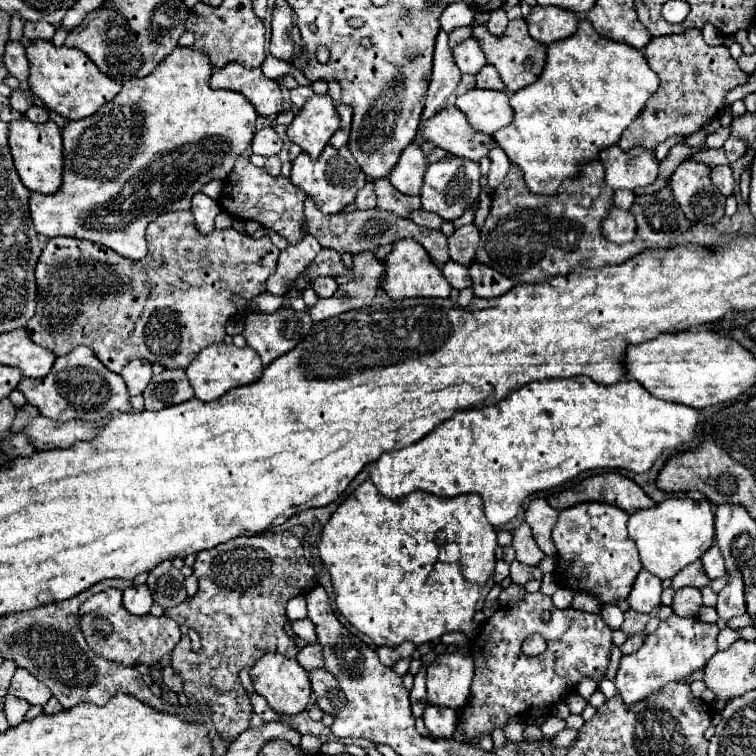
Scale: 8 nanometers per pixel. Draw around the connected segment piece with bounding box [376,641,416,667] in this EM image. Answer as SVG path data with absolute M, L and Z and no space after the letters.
M404 641L404 643L402 643L402 645L398 645L398 647L378 647L376 651L378 651L378 657L380 657L380 661L382 661L384 665L392 667L396 661L410 657L414 649L416 649L416 645L414 645L414 643L410 643L410 641Z

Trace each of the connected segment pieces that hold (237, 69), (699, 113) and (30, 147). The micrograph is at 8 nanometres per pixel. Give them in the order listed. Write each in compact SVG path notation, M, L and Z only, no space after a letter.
M234 61L230 65L224 65L222 69L214 69L210 87L232 89L246 95L246 99L260 115L276 115L284 109L284 97L278 81L266 77L260 67L246 69L244 65L238 65Z
M694 27L678 35L652 37L642 53L650 69L660 77L660 87L646 103L640 117L622 133L618 143L622 151L630 151L638 145L654 151L658 143L666 141L666 137L686 137L696 133L714 119L720 119L722 109L726 107L726 95L750 79L750 75L738 67L738 61L732 59L728 47L708 45L702 31Z
M26 117L10 123L10 153L16 165L16 171L22 183L36 193L52 195L62 187L62 165L64 165L64 147L62 147L62 131L54 121L46 121L42 125L28 121Z

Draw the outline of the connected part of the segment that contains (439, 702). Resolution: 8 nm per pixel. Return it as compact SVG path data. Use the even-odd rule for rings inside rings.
M442 653L436 663L428 665L426 673L430 705L460 709L466 703L474 677L474 663L468 653Z

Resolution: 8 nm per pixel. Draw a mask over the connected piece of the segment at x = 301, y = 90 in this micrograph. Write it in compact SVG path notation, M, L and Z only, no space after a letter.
M308 85L308 87L296 87L296 89L290 91L290 99L292 99L292 103L294 103L298 109L302 109L302 103L306 103L306 99L310 99L312 95L314 95L314 91L312 91L310 85Z

